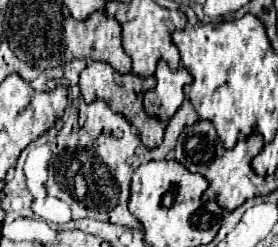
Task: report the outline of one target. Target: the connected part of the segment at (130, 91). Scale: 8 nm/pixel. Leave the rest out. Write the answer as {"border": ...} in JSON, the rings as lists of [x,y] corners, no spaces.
{"border":[[[91,61],[85,71],[81,73],[81,79],[79,79],[79,87],[81,87],[81,95],[87,103],[93,103],[95,99],[103,99],[115,113],[121,113],[127,117],[127,121],[131,125],[135,125],[139,129],[139,137],[143,141],[145,147],[153,149],[157,147],[161,141],[163,141],[163,123],[157,119],[157,117],[151,117],[145,113],[143,109],[143,95],[153,89],[157,83],[155,77],[139,77],[135,73],[127,73],[127,75],[121,75],[117,73],[109,63],[105,61]]]}

